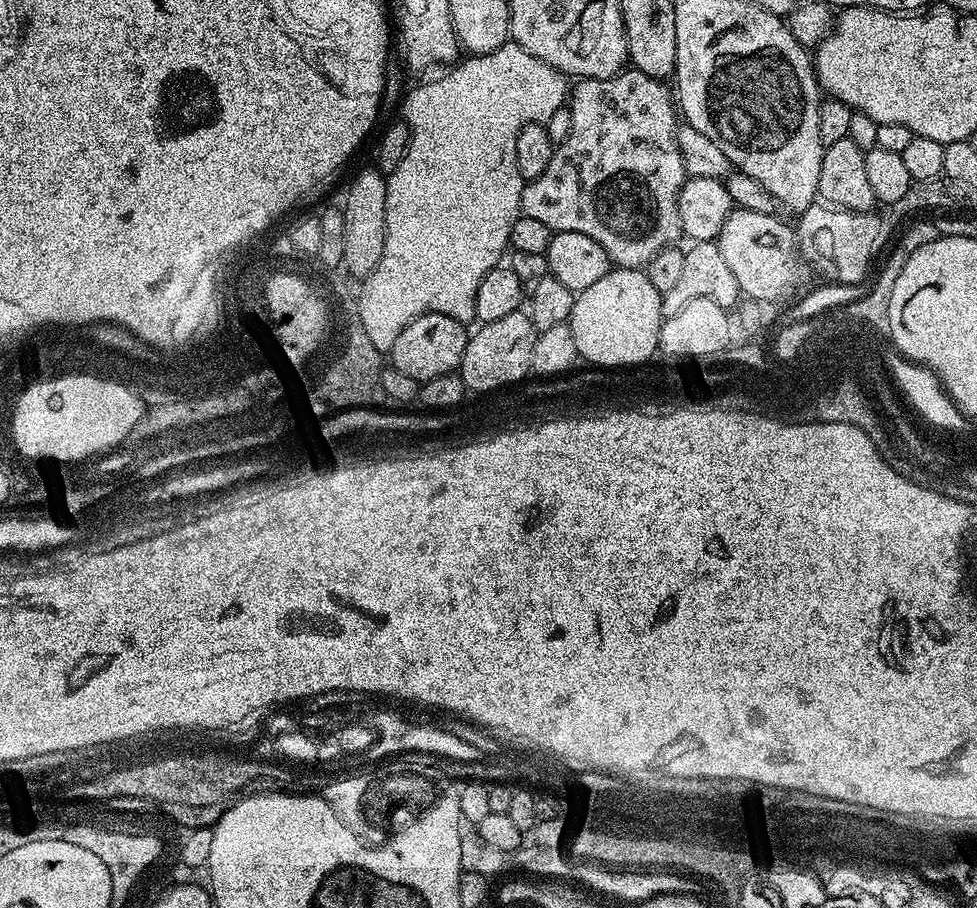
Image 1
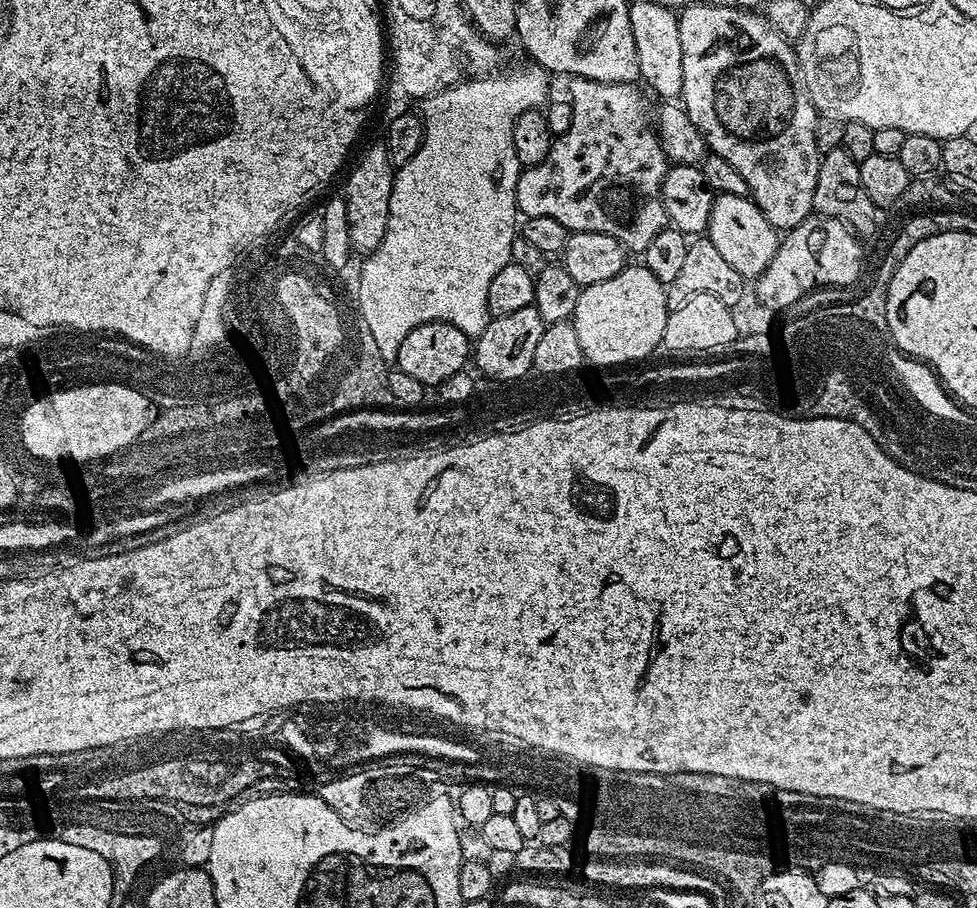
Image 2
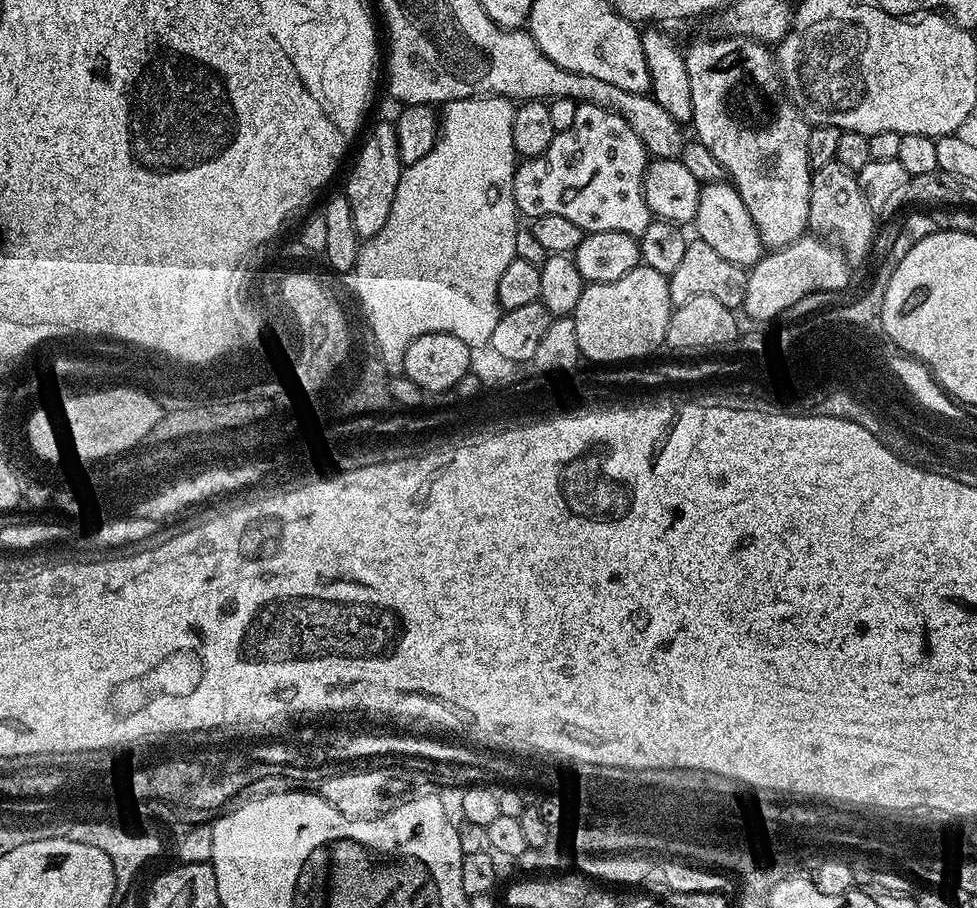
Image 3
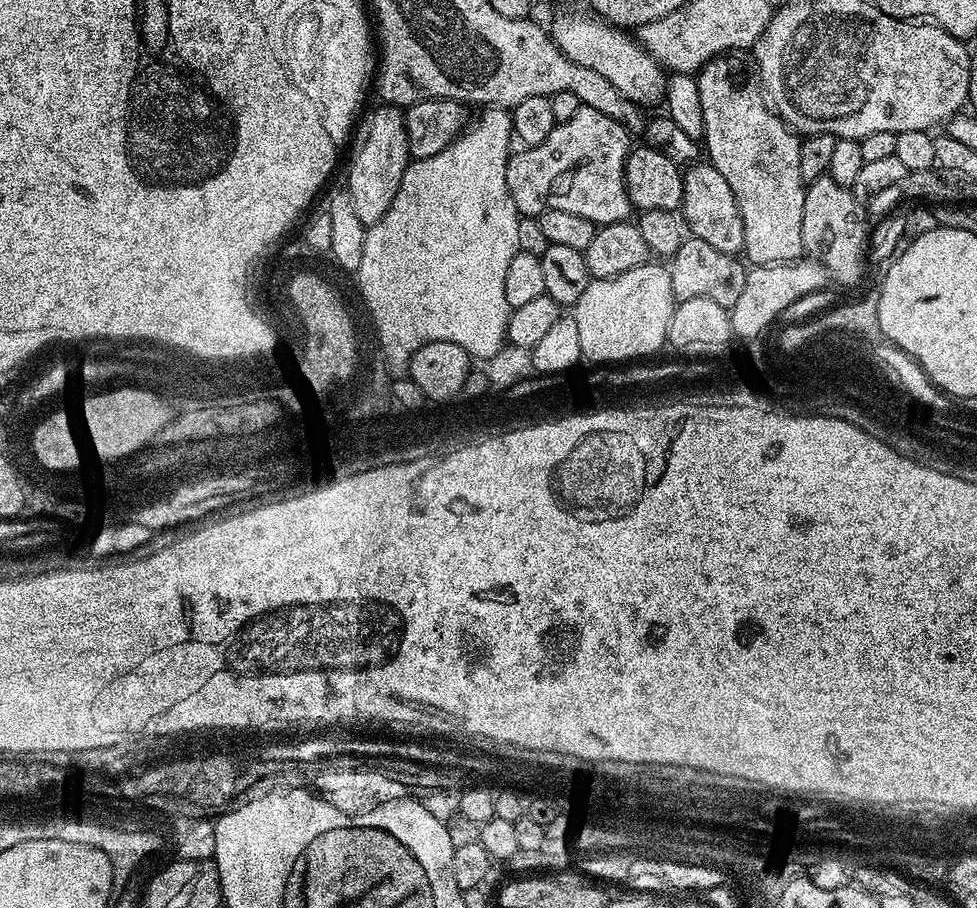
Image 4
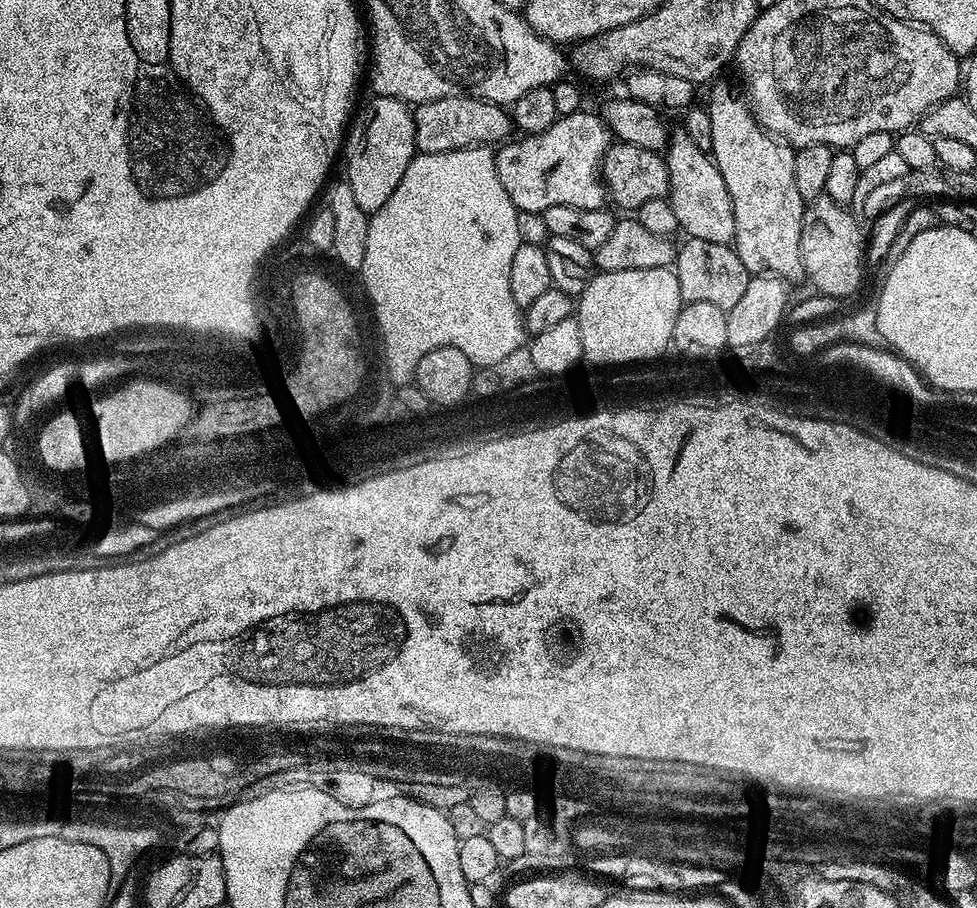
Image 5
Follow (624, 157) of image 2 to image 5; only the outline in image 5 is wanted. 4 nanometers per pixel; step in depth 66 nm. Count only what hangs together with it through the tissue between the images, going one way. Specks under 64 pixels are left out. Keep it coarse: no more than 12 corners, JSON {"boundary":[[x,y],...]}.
{"boundary":[[581,110],[495,149],[517,212],[598,210],[614,143]]}

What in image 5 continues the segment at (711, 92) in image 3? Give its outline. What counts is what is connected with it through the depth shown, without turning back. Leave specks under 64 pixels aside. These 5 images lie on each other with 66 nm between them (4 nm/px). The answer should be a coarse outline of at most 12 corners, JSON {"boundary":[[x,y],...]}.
{"boundary":[[741,97],[706,102],[749,274],[802,276],[796,152]]}

